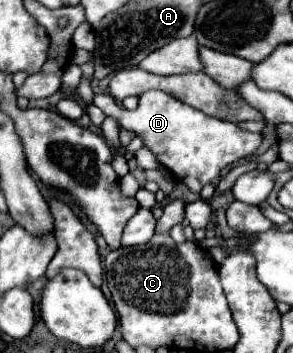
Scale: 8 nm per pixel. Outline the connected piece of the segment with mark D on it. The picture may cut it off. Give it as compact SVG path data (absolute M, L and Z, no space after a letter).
M158 89L142 93L134 111L120 107L108 93L94 95L94 105L100 107L108 117L116 119L122 129L142 137L144 145L156 155L156 159L196 195L200 195L202 187L208 183L218 185L220 171L226 165L234 165L236 161L250 157L262 143L260 133L244 131L232 121L208 117L206 113L200 113L198 109L176 101L176 97Z

